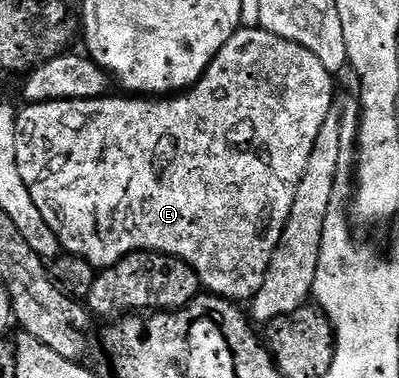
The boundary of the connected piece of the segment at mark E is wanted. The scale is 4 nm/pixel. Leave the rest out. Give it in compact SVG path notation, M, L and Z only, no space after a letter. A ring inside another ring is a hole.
M241 28L234 36L230 36L230 40L226 40L226 44L222 44L203 76L193 86L175 96L105 96L90 100L58 100L25 105L25 110L21 109L16 116L18 172L22 172L22 180L32 184L30 196L34 196L38 212L42 212L42 220L50 224L67 253L84 258L97 268L113 266L115 262L121 262L127 254L137 252L168 254L171 258L190 264L207 293L244 304L256 297L266 280L272 254L284 235L290 208L294 208L298 184L306 172L310 152L314 152L314 140L318 140L318 132L322 132L326 116L333 113L332 81L334 75L326 72L326 64L322 64L322 60L318 60L318 56L314 56L310 48L302 48L302 44L294 44L282 36L274 36L269 30ZM36 182L64 182L64 198L60 198L58 187L38 186Z

